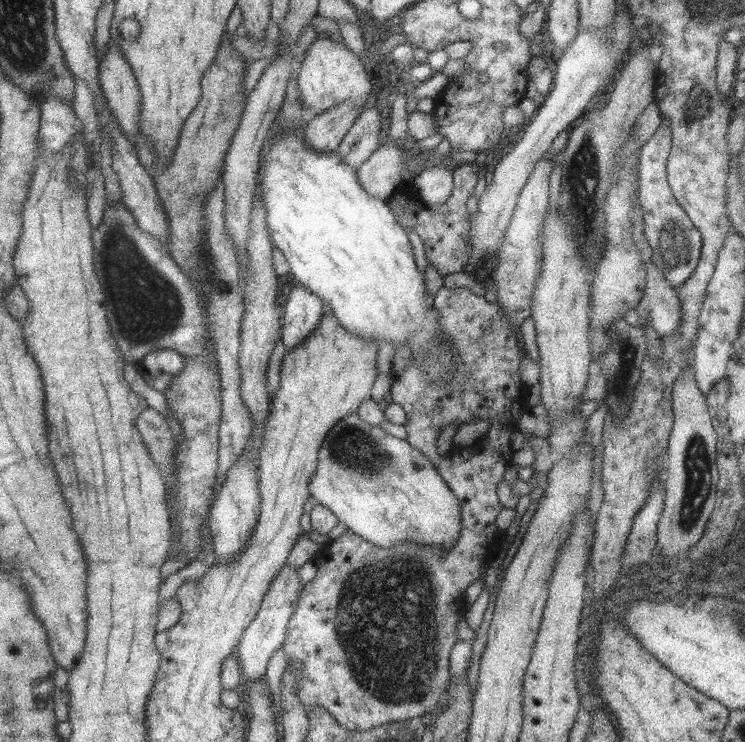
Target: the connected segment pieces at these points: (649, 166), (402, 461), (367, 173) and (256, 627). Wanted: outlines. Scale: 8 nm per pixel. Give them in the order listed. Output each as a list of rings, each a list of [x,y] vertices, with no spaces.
[[[663,121],[652,138],[642,146],[639,160],[639,202],[644,217],[644,235],[652,247],[652,261],[662,271],[668,285],[680,288],[696,270],[702,254],[702,235],[673,196],[667,179],[667,160],[671,152],[671,129]]]
[[[357,412],[338,422],[324,439],[319,450],[316,475],[310,478],[308,489],[313,500],[329,508],[348,530],[376,546],[390,548],[398,542],[412,542],[444,552],[458,542],[462,529],[460,499],[448,487],[431,460],[408,441],[367,424]]]
[[[390,141],[378,147],[372,156],[356,169],[358,182],[362,184],[365,192],[375,198],[389,200],[394,190],[402,184],[400,176],[403,150],[406,152],[407,148]]]
[[[286,562],[284,568],[274,578],[274,582],[270,584],[270,590],[266,592],[255,620],[248,625],[244,635],[242,635],[242,640],[238,643],[235,655],[239,659],[242,681],[246,685],[255,679],[264,678],[270,658],[272,658],[274,652],[282,648],[286,636],[286,627],[288,627],[294,609],[298,606],[302,588],[298,570],[294,570]]]

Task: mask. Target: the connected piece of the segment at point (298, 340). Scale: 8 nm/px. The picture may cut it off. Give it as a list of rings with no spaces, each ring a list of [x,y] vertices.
[[[304,285],[291,287],[283,312],[282,342],[285,350],[302,344],[320,324],[326,310],[323,300]]]

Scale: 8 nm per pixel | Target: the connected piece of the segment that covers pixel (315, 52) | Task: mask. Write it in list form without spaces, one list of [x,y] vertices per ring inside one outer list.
[[[318,36],[304,54],[304,61],[296,69],[296,79],[300,89],[299,98],[306,104],[306,115],[314,116],[326,112],[340,102],[354,102],[358,115],[366,109],[366,102],[372,92],[372,84],[361,58],[356,56],[346,44],[334,42],[330,36]]]

